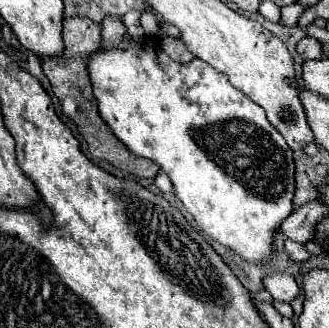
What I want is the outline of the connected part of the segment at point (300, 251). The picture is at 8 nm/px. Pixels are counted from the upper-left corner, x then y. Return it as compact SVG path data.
M285 240L285 250L287 254L291 256L291 260L297 260L297 262L305 262L311 254L305 250L303 244L299 242L291 242L291 240Z

